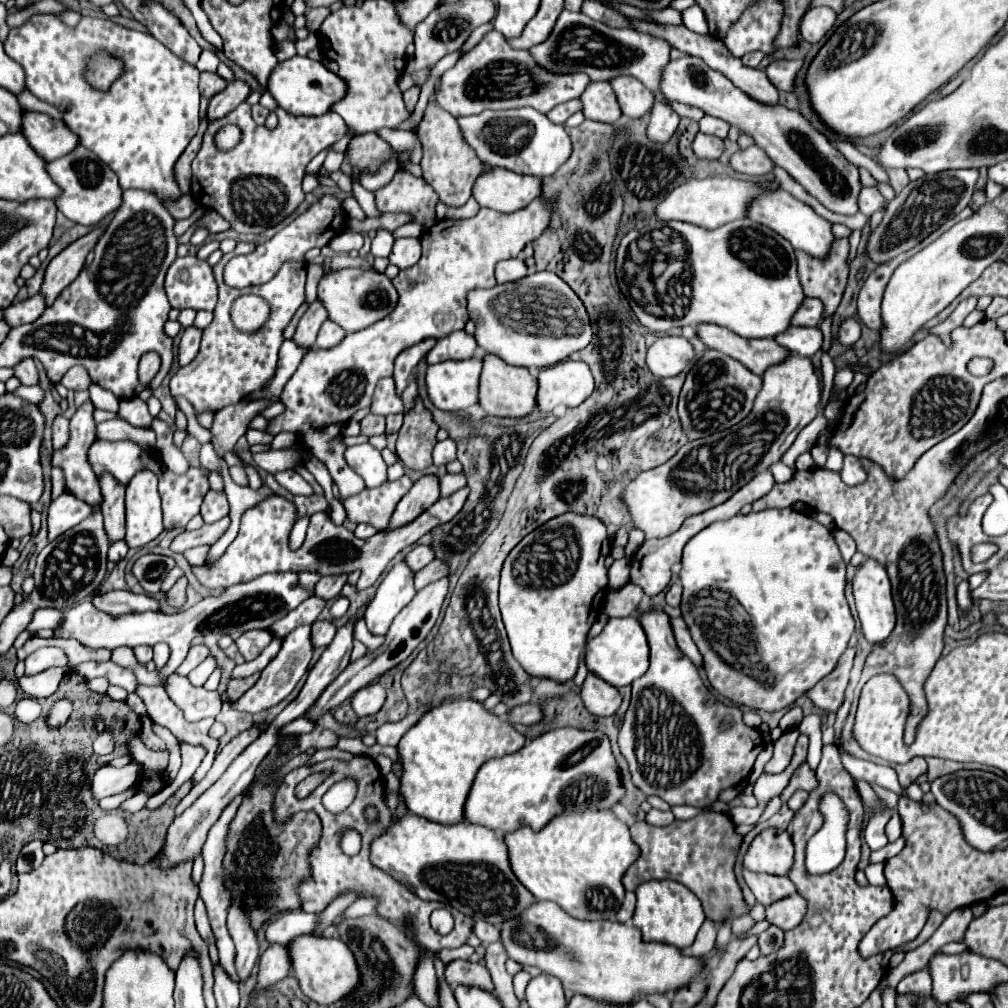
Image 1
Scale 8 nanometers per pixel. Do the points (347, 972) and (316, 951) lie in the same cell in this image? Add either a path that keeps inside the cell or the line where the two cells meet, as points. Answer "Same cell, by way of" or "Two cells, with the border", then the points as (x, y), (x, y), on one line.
Same cell, by way of (328, 968)

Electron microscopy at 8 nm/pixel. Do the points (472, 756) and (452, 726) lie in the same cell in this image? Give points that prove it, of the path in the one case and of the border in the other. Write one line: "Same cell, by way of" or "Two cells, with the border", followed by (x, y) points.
Same cell, by way of (472, 737)

